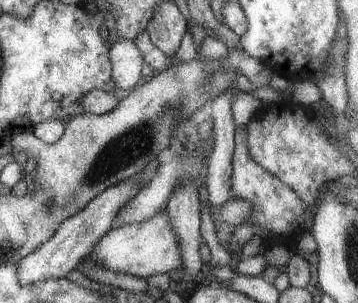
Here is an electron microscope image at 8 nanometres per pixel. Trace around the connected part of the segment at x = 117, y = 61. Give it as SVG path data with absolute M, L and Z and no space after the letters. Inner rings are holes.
M117 40L110 47L108 56L111 64L110 76L114 85L123 91L137 87L143 60L133 40Z

